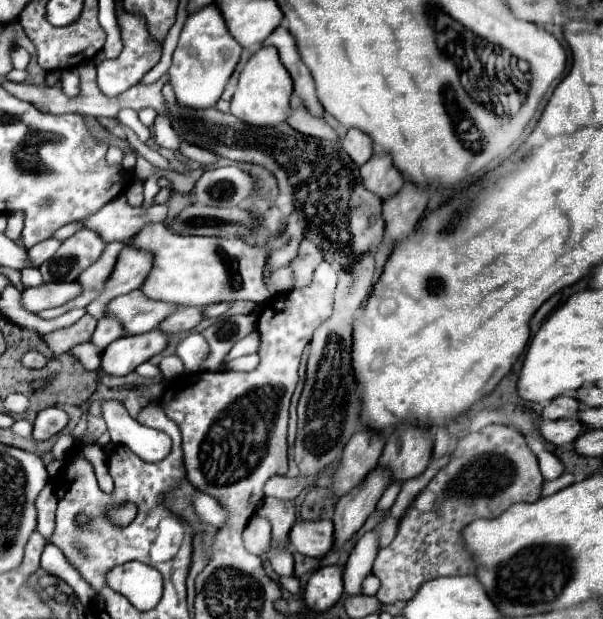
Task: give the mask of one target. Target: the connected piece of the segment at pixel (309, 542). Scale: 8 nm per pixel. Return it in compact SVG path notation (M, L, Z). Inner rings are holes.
M327 519L295 521L289 531L289 545L301 555L323 557L333 545L333 523Z

